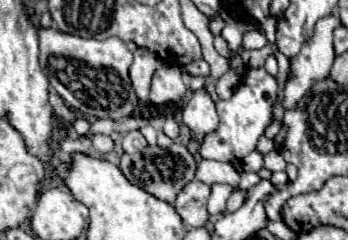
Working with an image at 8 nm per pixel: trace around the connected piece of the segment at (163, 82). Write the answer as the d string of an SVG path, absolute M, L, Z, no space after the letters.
M161 66L153 74L151 82L151 96L149 100L153 104L167 104L167 102L181 102L187 92L187 86L183 82L183 72L179 66Z

